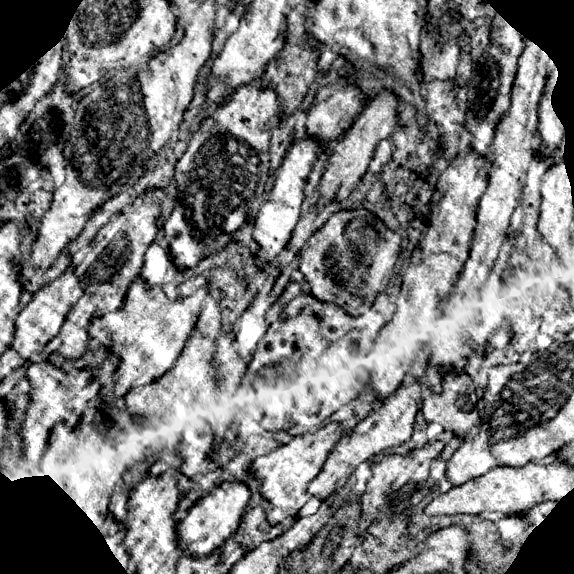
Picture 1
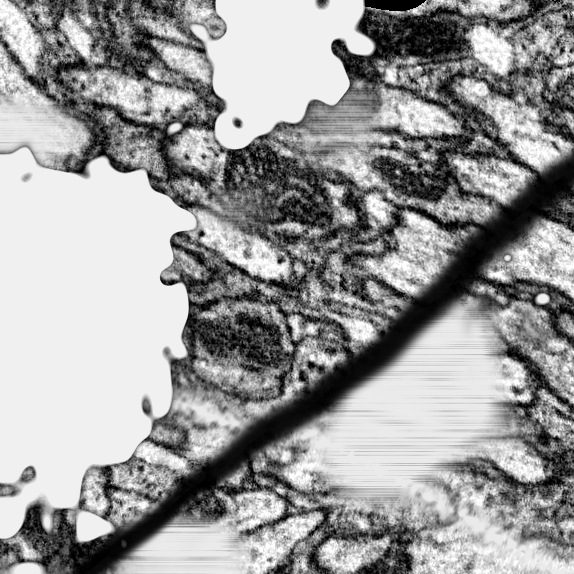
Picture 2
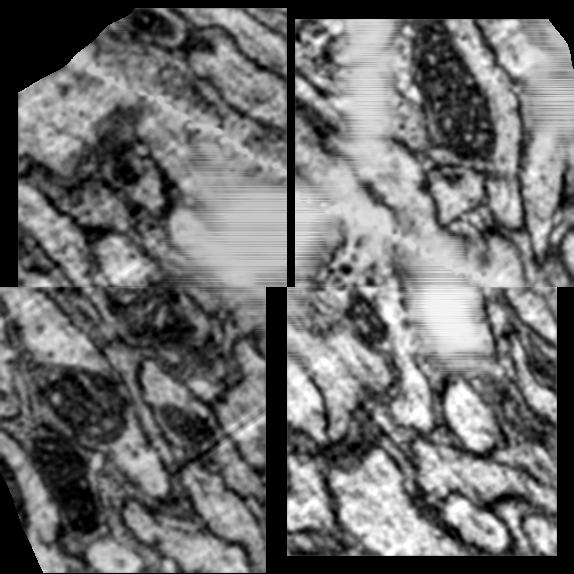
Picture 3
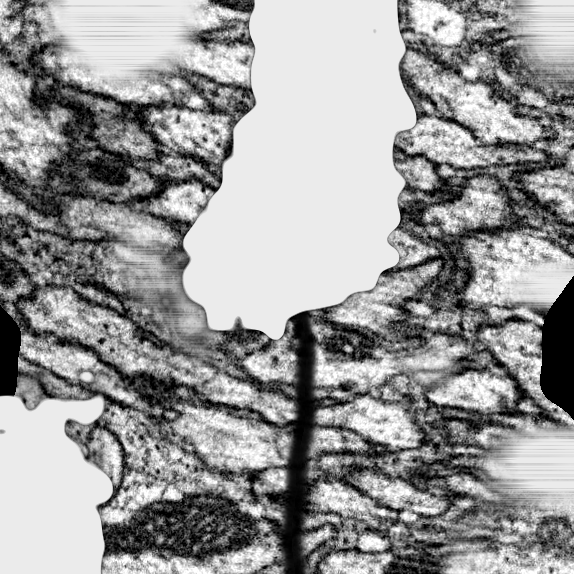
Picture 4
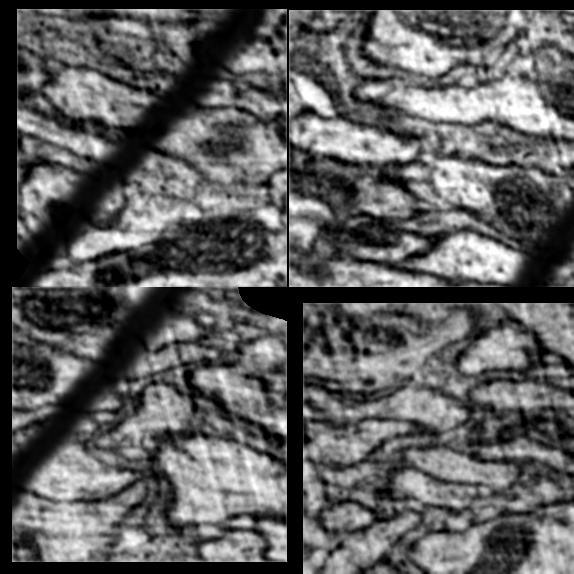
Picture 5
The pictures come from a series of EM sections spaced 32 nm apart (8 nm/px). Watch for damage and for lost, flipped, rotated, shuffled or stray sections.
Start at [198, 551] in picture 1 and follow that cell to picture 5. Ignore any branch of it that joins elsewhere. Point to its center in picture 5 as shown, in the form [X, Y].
[500, 348]

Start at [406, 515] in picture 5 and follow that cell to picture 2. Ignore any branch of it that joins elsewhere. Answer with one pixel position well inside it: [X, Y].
[258, 554]

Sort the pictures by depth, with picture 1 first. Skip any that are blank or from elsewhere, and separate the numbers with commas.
1, 2, 3, 4, 5

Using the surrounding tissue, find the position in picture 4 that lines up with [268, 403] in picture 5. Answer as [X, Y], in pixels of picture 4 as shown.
[571, 200]

